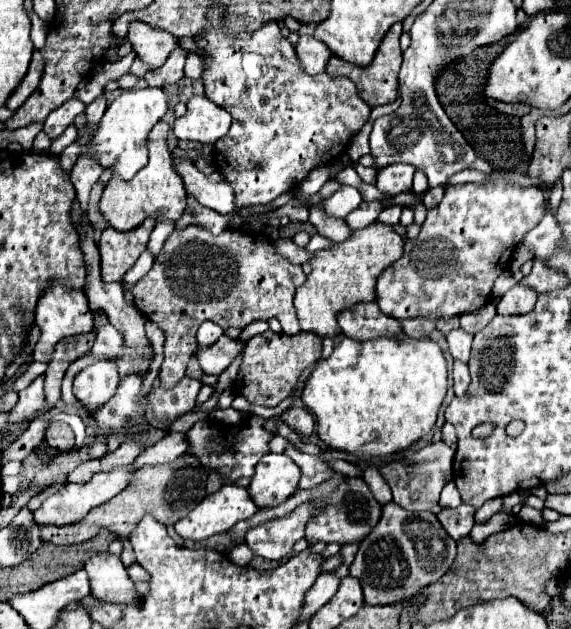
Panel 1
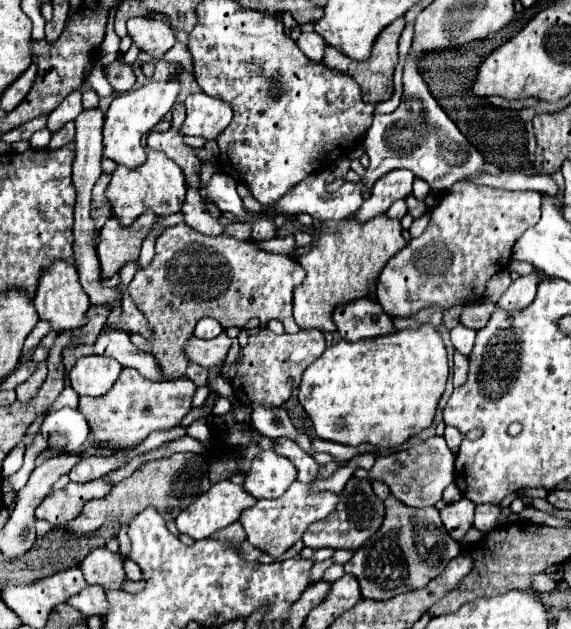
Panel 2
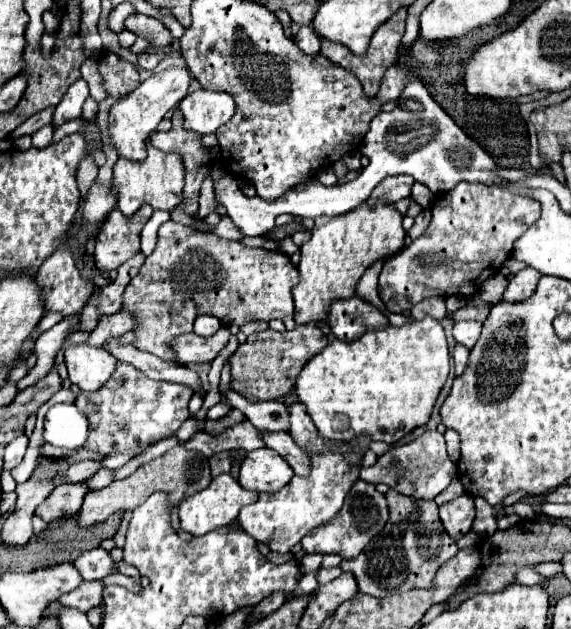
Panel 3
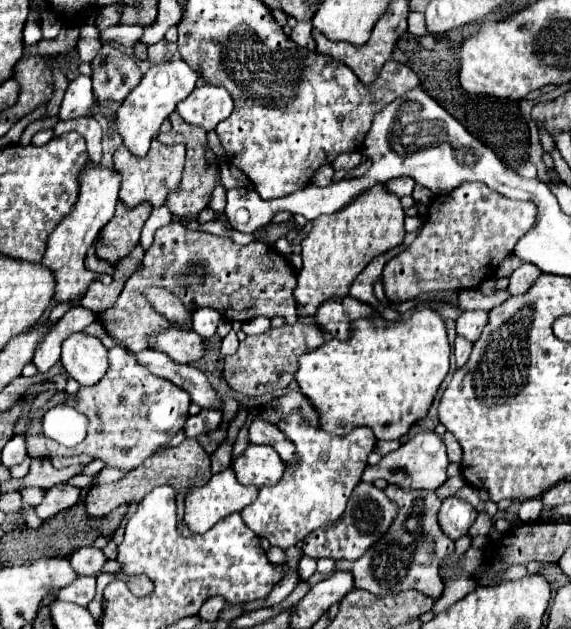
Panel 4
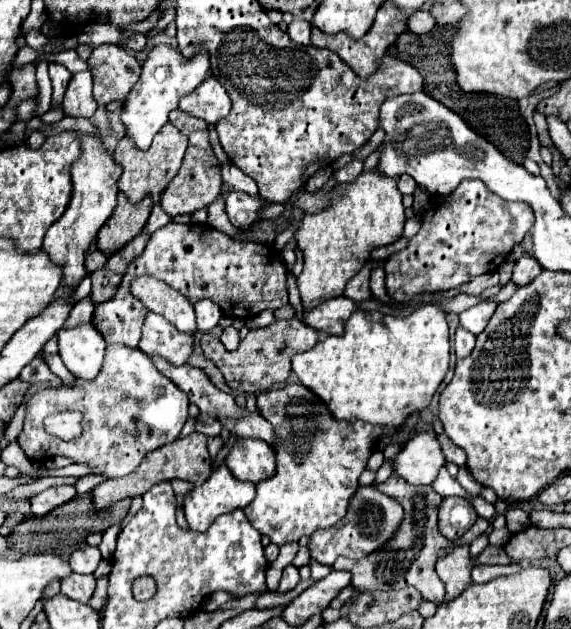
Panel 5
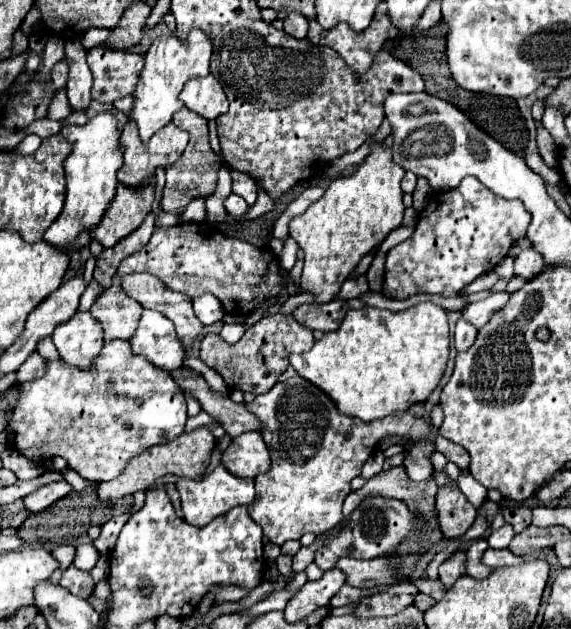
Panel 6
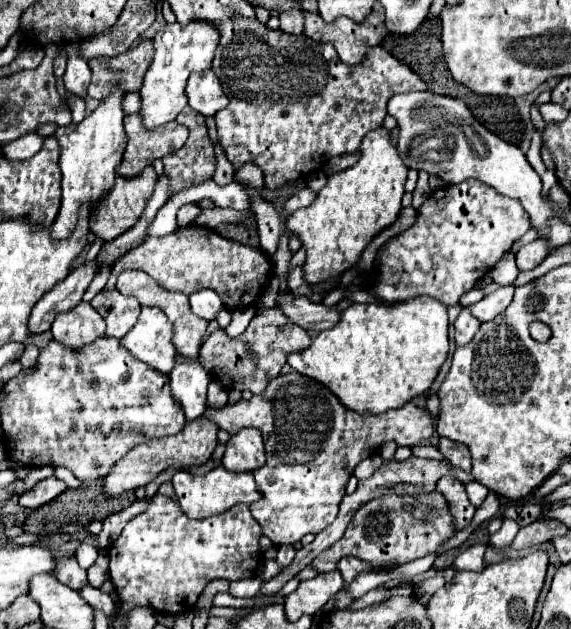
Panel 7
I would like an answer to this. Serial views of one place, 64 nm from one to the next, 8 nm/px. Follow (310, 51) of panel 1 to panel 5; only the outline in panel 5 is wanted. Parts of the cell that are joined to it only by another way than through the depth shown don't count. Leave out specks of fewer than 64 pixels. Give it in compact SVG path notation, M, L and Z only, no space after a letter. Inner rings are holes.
M294 18L294 20L288 24L288 36L290 36L296 44L308 46L308 44L310 44L310 22L300 20L300 18Z

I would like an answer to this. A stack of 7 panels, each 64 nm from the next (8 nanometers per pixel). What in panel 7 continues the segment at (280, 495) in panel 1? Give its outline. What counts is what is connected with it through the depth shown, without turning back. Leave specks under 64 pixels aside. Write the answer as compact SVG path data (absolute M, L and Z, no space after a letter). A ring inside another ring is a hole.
M242 428L232 434L226 442L226 452L222 458L222 466L230 472L256 470L264 464L264 442L258 428Z

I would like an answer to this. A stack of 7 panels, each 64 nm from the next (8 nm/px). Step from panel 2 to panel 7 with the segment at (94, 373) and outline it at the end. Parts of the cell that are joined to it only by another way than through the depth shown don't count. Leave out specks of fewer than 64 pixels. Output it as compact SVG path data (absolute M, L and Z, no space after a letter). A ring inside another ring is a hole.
M78 302L68 312L56 316L50 332L54 340L60 340L68 348L78 348L96 338L104 336L106 322L104 318L90 306L90 302Z

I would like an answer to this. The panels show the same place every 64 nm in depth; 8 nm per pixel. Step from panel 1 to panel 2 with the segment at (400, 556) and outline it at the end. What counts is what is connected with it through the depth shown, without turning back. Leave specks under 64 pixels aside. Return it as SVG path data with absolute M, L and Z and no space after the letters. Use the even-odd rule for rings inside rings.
M390 494L386 498L384 524L380 526L376 536L370 538L368 544L364 544L360 552L354 552L354 556L346 562L346 572L358 578L364 598L388 600L396 594L424 588L434 576L444 570L444 564L448 564L448 560L456 558L458 554L460 544L448 536L434 506L422 510L412 508Z

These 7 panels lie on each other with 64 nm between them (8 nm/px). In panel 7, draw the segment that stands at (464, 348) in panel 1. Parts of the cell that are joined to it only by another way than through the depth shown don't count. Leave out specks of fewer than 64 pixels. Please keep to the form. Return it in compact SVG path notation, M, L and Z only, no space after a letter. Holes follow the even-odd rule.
M512 284L510 286L502 286L496 292L484 296L480 302L476 302L472 306L472 312L482 322L488 322L488 320L496 318L498 314L502 314L508 308L508 304L512 302L512 296L514 296L514 286Z

